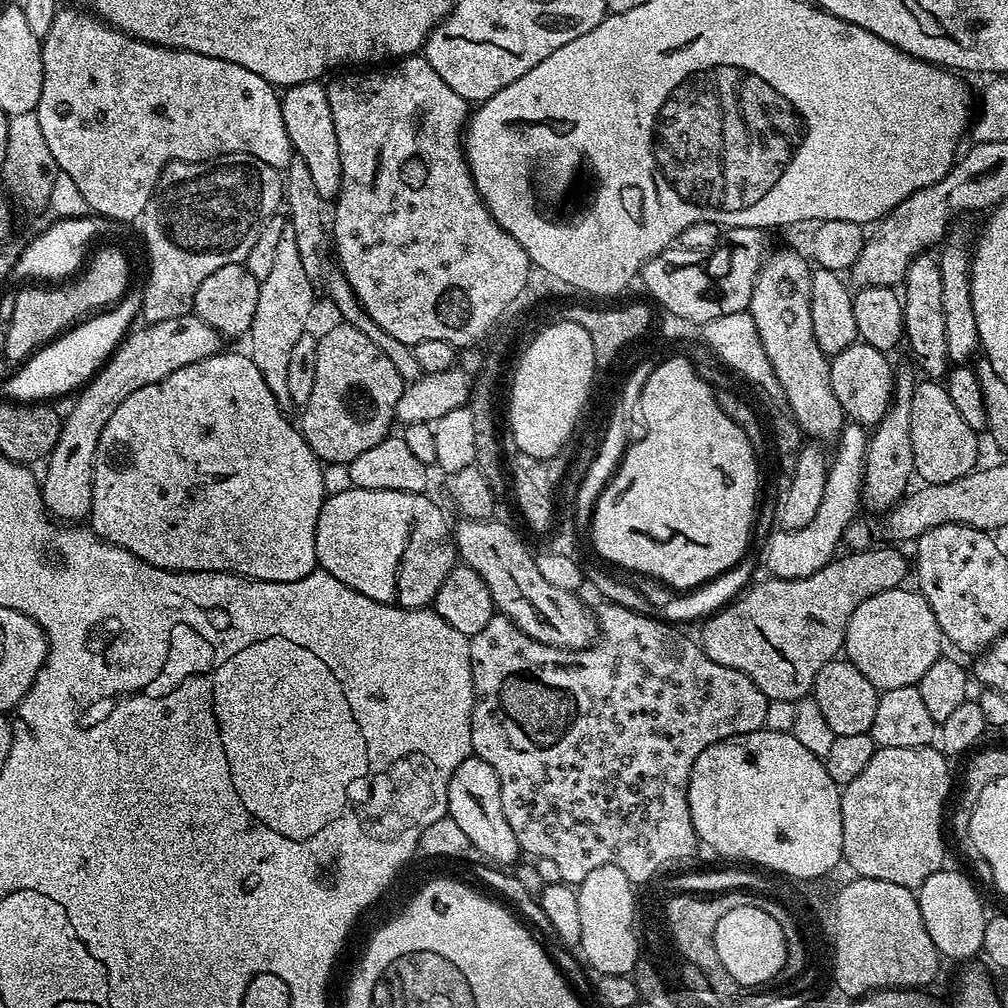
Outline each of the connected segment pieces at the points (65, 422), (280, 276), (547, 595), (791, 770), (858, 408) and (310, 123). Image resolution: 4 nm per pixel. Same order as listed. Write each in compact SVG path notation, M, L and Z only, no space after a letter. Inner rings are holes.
M195 314L179 316L178 318L166 318L165 320L154 320L143 325L140 328L129 331L112 355L104 362L103 365L95 372L94 377L89 380L83 387L79 389L78 397L72 404L68 416L63 417L58 440L54 442L54 450L46 457L46 463L43 465L44 476L39 481L40 497L44 500L44 508L49 516L60 522L80 522L80 520L89 515L92 510L92 467L94 466L94 458L96 457L96 447L98 446L98 438L102 434L102 430L106 426L106 422L110 422L110 414L114 414L114 410L118 410L118 406L122 402L126 402L126 398L130 398L130 394L134 394L134 390L142 390L142 386L150 386L154 382L162 382L162 378L166 378L170 374L174 374L174 370L182 370L182 366L190 366L194 362L202 362L204 358L217 356L222 351L221 333L211 328L204 319Z
M284 230L276 240L276 249L272 252L268 273L260 280L258 304L250 329L250 355L254 366L258 366L262 378L266 378L266 386L270 386L274 398L281 406L292 404L286 384L286 372L295 343L306 335L307 328L304 327L307 326L308 315L312 312L312 284L313 277L308 276L302 266L294 234L290 230Z
M459 519L453 539L459 559L484 580L493 598L495 611L505 616L530 638L555 648L586 648L597 639L595 615L577 593L558 590L538 574L536 556L528 553L524 540L501 519Z
M761 730L759 732L747 732L744 736L731 736L728 740L719 740L711 744L698 758L692 767L690 782L688 783L688 805L694 822L694 830L701 841L704 840L720 852L721 857L726 856L749 856L752 860L764 860L764 864L773 864L775 868L784 868L784 872L800 872L800 876L809 876L812 872L824 872L824 868L830 866L836 868L841 863L844 851L842 850L842 814L840 813L840 797L842 795L841 785L830 778L830 774L824 769L823 759L815 756L798 737L788 732L774 732Z
M857 342L842 350L842 354L831 357L830 382L834 398L842 406L845 417L851 423L875 426L892 404L894 368L888 365L889 357L874 346Z
M323 83L296 84L283 93L280 109L295 155L306 162L310 170L310 179L321 201L332 202L340 194L340 155L338 154L336 135L333 132L332 116L329 114L328 90Z

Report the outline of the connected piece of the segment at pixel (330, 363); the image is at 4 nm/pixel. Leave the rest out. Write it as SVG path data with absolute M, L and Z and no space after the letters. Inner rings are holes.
M343 322L315 341L314 386L298 419L304 441L324 464L348 464L358 454L378 446L393 431L398 398L405 382L386 354L366 334Z

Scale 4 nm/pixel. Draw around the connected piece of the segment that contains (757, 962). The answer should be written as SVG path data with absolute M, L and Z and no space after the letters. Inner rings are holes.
M758 906L735 907L730 914L722 917L722 922L714 930L712 944L718 950L718 958L722 966L734 978L737 985L752 988L755 984L764 984L767 980L775 981L786 961L788 938L784 936L782 927Z

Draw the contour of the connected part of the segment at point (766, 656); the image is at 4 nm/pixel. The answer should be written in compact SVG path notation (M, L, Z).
M873 546L871 548L865 548L863 550L852 550L847 554L849 556L843 556L843 554L837 555L830 561L825 568L818 570L813 576L807 576L806 578L798 578L797 580L778 580L775 578L767 578L761 584L753 583L751 587L747 589L739 598L731 601L727 606L720 609L719 612L707 617L703 621L700 636L698 635L698 643L701 648L704 649L705 654L714 662L718 662L722 666L727 668L733 668L738 670L742 674L749 676L752 681L762 690L762 694L768 697L769 701L774 700L791 700L793 702L800 702L800 699L805 695L806 697L812 691L812 684L816 680L818 670L827 660L837 659L841 655L844 648L844 636L848 632L848 623L852 617L852 612L860 605L863 600L870 598L874 594L879 592L885 592L891 588L901 587L905 582L904 575L909 575L910 564L904 561L904 556L900 552L895 552L895 547L884 546L888 548L879 548L879 546Z

